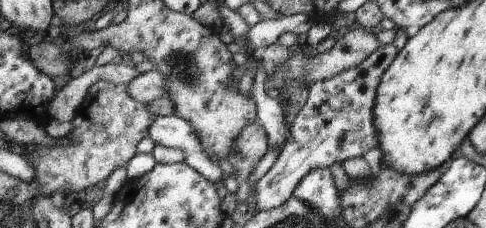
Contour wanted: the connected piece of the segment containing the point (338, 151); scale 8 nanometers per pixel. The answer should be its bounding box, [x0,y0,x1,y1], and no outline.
[255,44,397,211]

